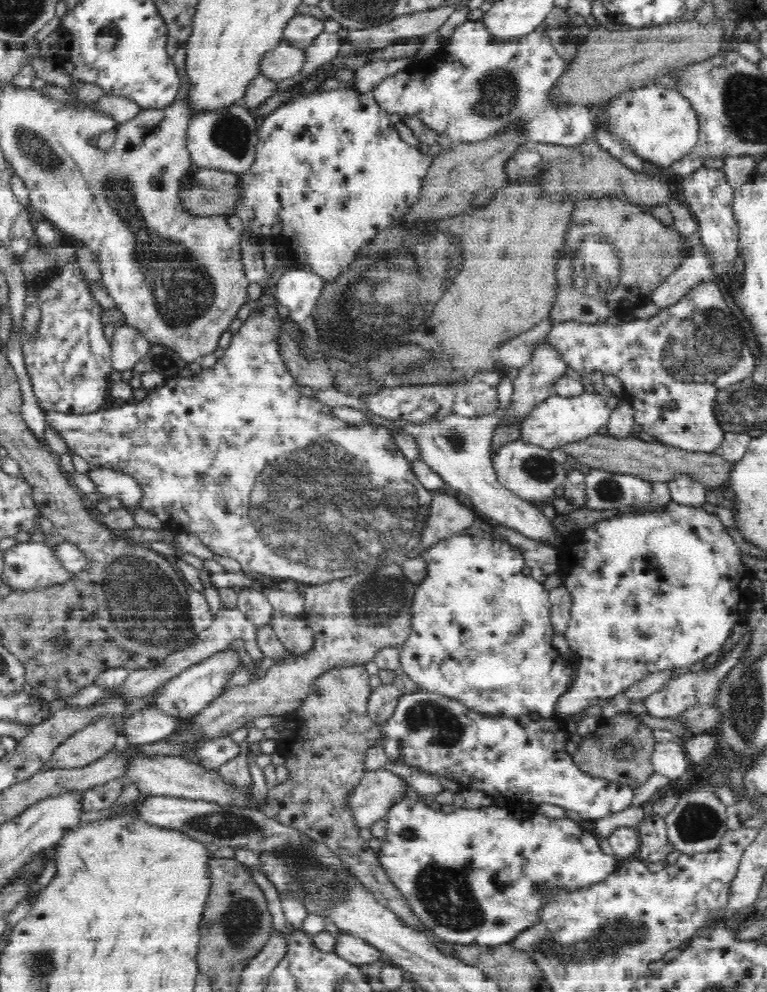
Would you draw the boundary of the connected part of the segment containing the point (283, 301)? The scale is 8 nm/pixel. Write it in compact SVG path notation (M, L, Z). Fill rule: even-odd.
M293 265L275 284L275 298L281 311L296 323L312 316L323 294L324 279L309 269Z

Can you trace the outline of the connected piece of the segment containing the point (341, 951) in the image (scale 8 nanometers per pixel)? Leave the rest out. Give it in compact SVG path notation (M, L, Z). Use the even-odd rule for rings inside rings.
M339 932L336 937L336 946L333 950L340 958L347 960L350 964L362 966L372 964L376 960L384 959L382 952L378 951L360 938Z

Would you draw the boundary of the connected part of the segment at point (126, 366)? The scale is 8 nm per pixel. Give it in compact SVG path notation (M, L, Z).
M127 325L115 328L111 356L113 368L120 372L132 370L134 364L150 352L151 345L151 342L138 332L138 329Z

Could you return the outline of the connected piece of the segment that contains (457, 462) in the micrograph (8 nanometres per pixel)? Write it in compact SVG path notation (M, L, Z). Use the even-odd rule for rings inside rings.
M506 375L498 383L498 401L500 406L498 410L488 416L444 416L441 418L440 413L436 416L430 416L426 422L420 423L404 423L404 420L393 420L385 418L389 421L388 429L400 428L400 432L410 434L420 449L420 458L431 469L434 469L446 482L446 487L455 494L462 497L473 509L474 515L480 512L480 516L490 518L502 527L512 529L516 533L520 533L526 539L536 540L536 543L545 544L552 543L552 548L560 548L560 544L564 544L564 538L567 533L558 536L553 521L548 520L542 513L541 509L534 508L532 504L526 500L522 500L519 496L505 490L497 479L496 471L492 464L491 440L496 426L501 422L501 418L505 410L511 403L513 395L513 381Z

